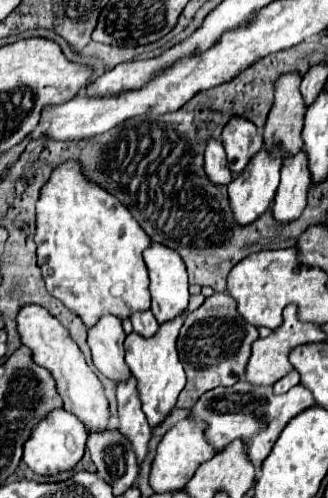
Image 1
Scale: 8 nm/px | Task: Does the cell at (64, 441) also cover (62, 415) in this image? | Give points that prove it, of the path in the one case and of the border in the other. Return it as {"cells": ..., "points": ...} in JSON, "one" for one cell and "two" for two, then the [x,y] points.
{"cells":"one","points":[[50,431]]}

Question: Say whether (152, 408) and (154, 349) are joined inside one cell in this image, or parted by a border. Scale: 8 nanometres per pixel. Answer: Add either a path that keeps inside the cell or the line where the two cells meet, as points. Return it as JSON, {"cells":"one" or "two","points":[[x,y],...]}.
{"cells":"one","points":[[162,361]]}

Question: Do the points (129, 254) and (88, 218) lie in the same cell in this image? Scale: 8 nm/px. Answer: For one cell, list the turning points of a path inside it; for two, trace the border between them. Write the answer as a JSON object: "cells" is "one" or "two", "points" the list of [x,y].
{"cells":"one","points":[[107,241]]}

